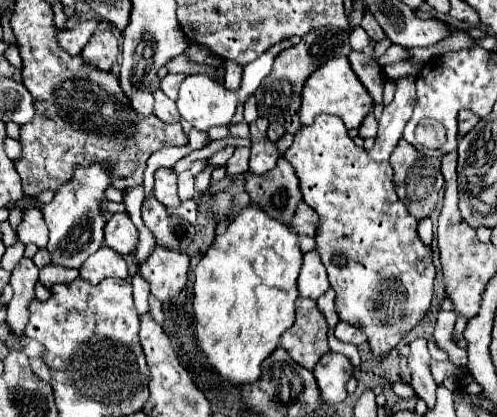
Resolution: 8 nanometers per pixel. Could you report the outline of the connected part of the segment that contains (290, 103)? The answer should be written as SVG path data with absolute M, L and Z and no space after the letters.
M317 29L309 35L305 35L297 45L281 51L275 57L273 69L265 81L261 81L261 89L257 89L257 111L259 117L265 117L269 123L279 121L289 133L297 133L301 129L299 123L299 105L301 105L301 91L305 85L305 79L325 61L333 59L335 55L349 55L351 45L349 45L349 31L347 29Z

